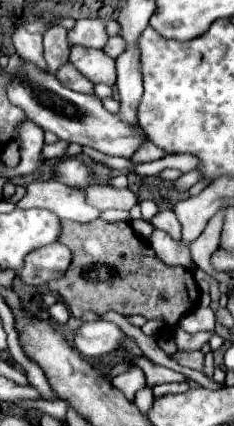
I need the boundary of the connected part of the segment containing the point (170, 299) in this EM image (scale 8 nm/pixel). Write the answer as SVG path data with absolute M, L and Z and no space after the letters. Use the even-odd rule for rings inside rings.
M64 221L60 243L72 251L72 265L62 279L48 283L48 289L64 299L74 317L80 317L84 311L94 311L98 315L116 311L122 315L142 315L148 321L156 319L162 321L166 329L174 329L182 315L192 311L200 299L192 271L162 263L154 249L144 239L140 239L126 221ZM92 239L96 239L94 255L88 253L84 245Z

